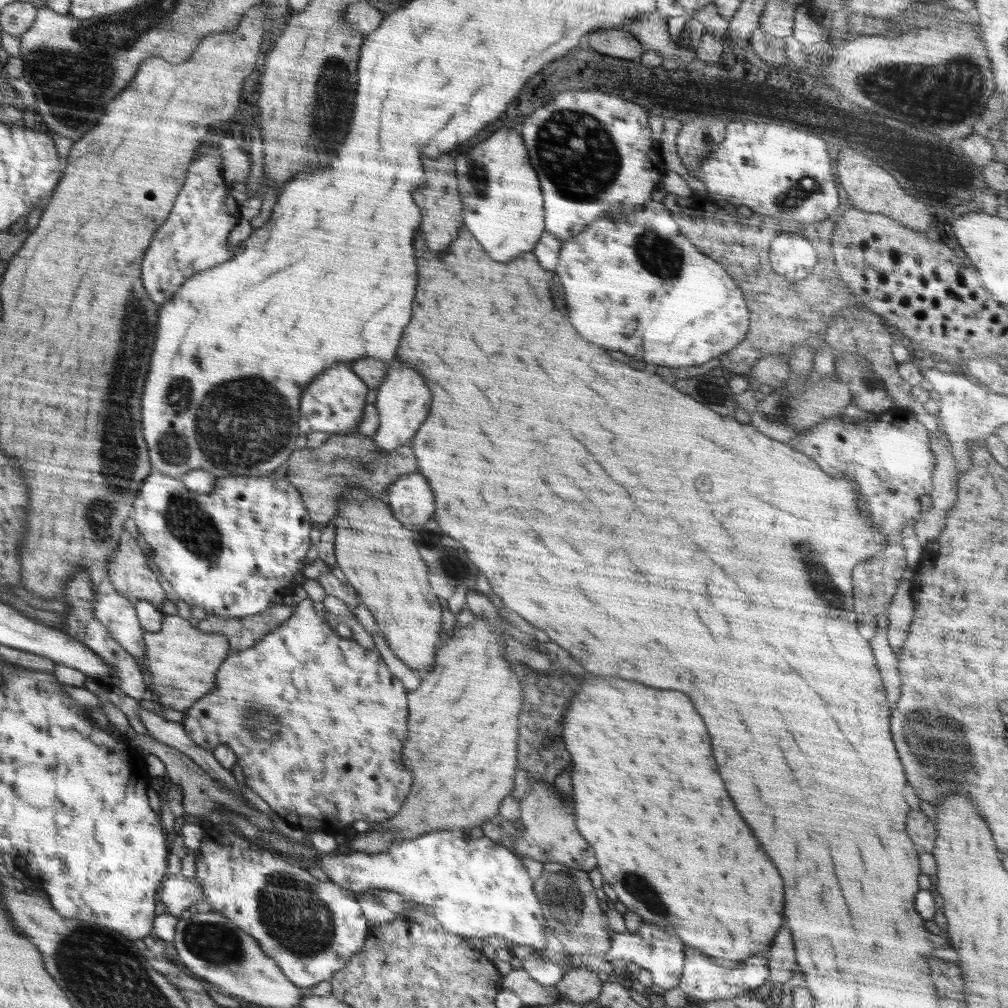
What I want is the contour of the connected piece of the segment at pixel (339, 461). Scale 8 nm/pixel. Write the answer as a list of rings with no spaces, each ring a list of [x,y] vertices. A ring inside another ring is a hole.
[[[334,434],[318,448],[297,448],[288,458],[286,470],[287,474],[283,477],[300,491],[312,526],[321,529],[336,516],[338,500],[342,492],[348,492],[346,486],[356,486],[368,496],[384,500],[388,486],[400,476],[418,473],[418,462],[410,444],[382,454],[373,436]]]

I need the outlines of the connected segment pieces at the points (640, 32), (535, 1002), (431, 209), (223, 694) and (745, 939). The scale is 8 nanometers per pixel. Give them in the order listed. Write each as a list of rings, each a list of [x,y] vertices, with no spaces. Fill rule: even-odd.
[[[656,13],[640,15],[629,24],[628,30],[638,38],[644,48],[660,52],[664,60],[675,62],[691,61],[692,51],[688,52],[670,38],[667,19]]]
[[[512,969],[502,976],[501,988],[514,991],[525,1005],[532,1007],[553,1005],[561,1000],[556,986],[536,982],[524,969]]]
[[[440,156],[438,160],[424,158],[424,172],[428,178],[428,186],[414,192],[412,198],[422,208],[422,214],[424,214],[422,236],[426,240],[426,246],[430,248],[432,254],[438,254],[438,252],[444,252],[452,244],[452,240],[456,240],[459,231],[464,228],[462,201],[456,170],[454,170],[454,160],[450,156]]]
[[[308,597],[306,600],[302,600],[297,606],[295,606],[295,612],[292,614],[292,617],[288,618],[286,622],[280,624],[276,629],[269,630],[269,634],[266,634],[258,643],[256,643],[253,647],[245,649],[244,651],[240,651],[237,653],[232,653],[222,664],[220,664],[218,668],[218,672],[216,672],[216,686],[208,692],[208,694],[204,694],[200,700],[196,700],[193,706],[186,710],[186,715],[188,718],[182,721],[182,726],[184,727],[184,731],[192,742],[196,743],[198,747],[204,748],[208,751],[213,751],[218,747],[220,743],[226,743],[230,745],[230,749],[234,751],[236,754],[237,763],[242,766],[242,770],[244,778],[246,779],[246,785],[249,786],[254,792],[270,806],[270,808],[274,809],[275,814],[278,814],[282,819],[284,819],[290,826],[295,827],[296,830],[303,830],[307,834],[316,834],[316,832],[325,832],[326,834],[336,835],[338,832],[343,832],[344,834],[352,834],[351,825],[353,822],[358,822],[358,820],[364,820],[364,822],[368,822],[370,824],[384,822],[384,820],[388,820],[388,818],[392,818],[399,810],[402,808],[402,802],[406,800],[406,796],[408,796],[408,792],[410,792],[410,786],[412,786],[412,780],[414,780],[414,772],[412,770],[406,770],[404,768],[404,764],[402,764],[402,748],[404,748],[404,740],[408,738],[408,706],[406,706],[406,696],[407,696],[407,688],[402,684],[401,680],[398,680],[396,676],[392,674],[388,670],[386,666],[386,662],[384,662],[380,652],[376,648],[374,650],[368,650],[368,648],[364,648],[358,645],[353,639],[346,639],[340,637],[337,632],[327,624],[325,618],[317,616],[314,608],[313,601]],[[254,710],[272,710],[272,712],[276,712],[274,714],[274,722],[278,722],[278,732],[272,736],[270,734],[270,728],[276,728],[276,724],[272,724],[272,720],[268,720],[268,716],[266,716],[266,712],[256,712]]]
[[[592,676],[584,682],[580,680],[580,686],[581,688],[577,692],[573,692],[571,708],[562,720],[562,739],[566,742],[564,745],[568,748],[572,762],[574,762],[572,782],[574,782],[573,796],[576,798],[574,800],[576,802],[574,804],[576,828],[594,850],[597,869],[601,872],[603,880],[610,884],[627,910],[640,915],[644,923],[654,924],[656,928],[668,932],[670,936],[678,936],[687,948],[694,948],[702,954],[708,954],[714,958],[741,961],[747,960],[756,952],[770,950],[772,940],[784,922],[784,918],[782,918],[782,880],[780,880],[776,868],[772,866],[770,858],[764,854],[764,850],[756,842],[756,838],[752,838],[750,828],[742,822],[740,814],[736,812],[736,808],[724,788],[724,782],[718,774],[714,756],[708,756],[708,754],[712,754],[710,736],[704,728],[700,714],[694,710],[692,702],[688,700],[688,696],[684,696],[682,692],[672,692],[672,690],[668,690],[668,692],[654,690],[644,684],[628,682],[628,680],[612,678],[612,676],[604,676],[604,678]],[[746,902],[748,902],[748,906],[754,906],[752,910],[756,910],[756,914],[764,914],[764,916],[744,916]]]

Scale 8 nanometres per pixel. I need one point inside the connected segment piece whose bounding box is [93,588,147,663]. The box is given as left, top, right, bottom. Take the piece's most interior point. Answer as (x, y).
(113, 609)

